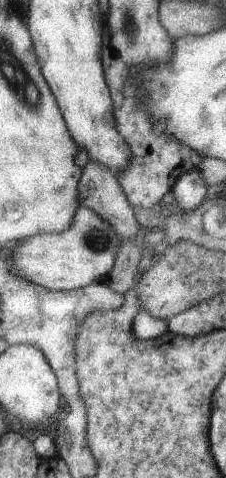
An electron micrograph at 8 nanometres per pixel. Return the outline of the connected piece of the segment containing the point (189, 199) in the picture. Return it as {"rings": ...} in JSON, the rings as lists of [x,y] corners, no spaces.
{"rings":[[[198,169],[185,172],[174,186],[174,192],[177,198],[177,209],[184,212],[192,212],[196,210],[203,202],[206,201],[206,182],[202,180],[202,176],[198,174]]]}

